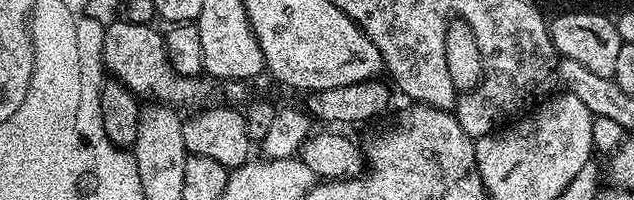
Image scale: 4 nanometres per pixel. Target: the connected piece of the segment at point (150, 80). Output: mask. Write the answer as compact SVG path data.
M127 20L107 23L103 34L103 62L105 69L137 97L150 96L146 98L171 106L179 106L178 104L184 106L192 104L203 105L204 103L202 102L210 92L208 86L210 84L198 76L195 78L182 77L174 72L173 66L169 64L168 53L165 50L163 33L158 32L155 28L153 25L132 23Z

